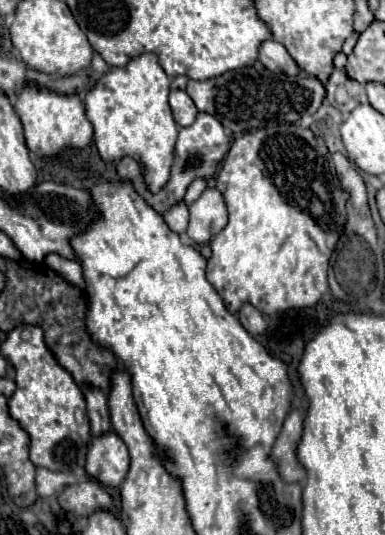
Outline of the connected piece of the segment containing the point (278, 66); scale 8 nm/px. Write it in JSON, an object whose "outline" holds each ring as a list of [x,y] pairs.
{"outline":[[[266,40],[260,46],[260,62],[276,74],[286,74],[286,76],[298,76],[300,74],[298,64],[292,60],[288,50],[276,40]]]}

